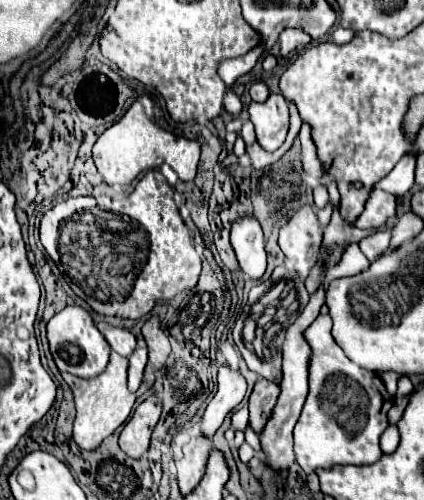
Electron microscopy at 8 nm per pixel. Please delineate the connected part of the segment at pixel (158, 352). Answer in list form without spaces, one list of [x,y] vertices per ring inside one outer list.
[[[150,316],[146,320],[146,324],[142,326],[142,334],[148,344],[148,366],[144,372],[144,382],[142,382],[140,390],[136,392],[136,396],[142,396],[154,384],[156,370],[160,370],[164,366],[164,362],[170,354],[170,342],[168,342],[168,336],[164,334],[164,330],[160,328],[158,316]]]

